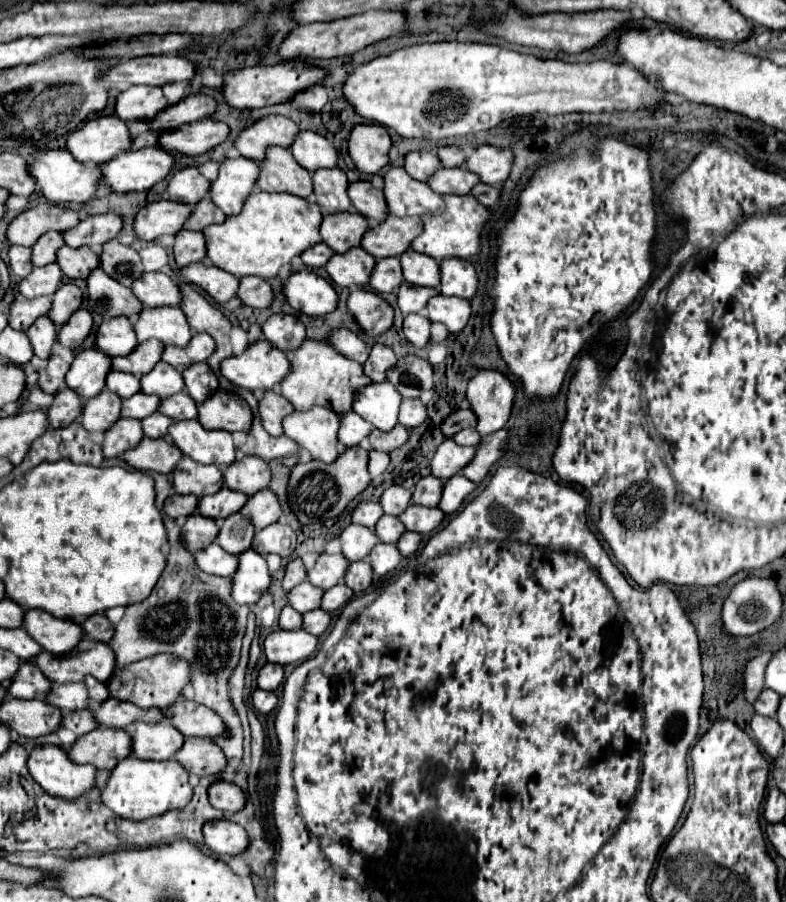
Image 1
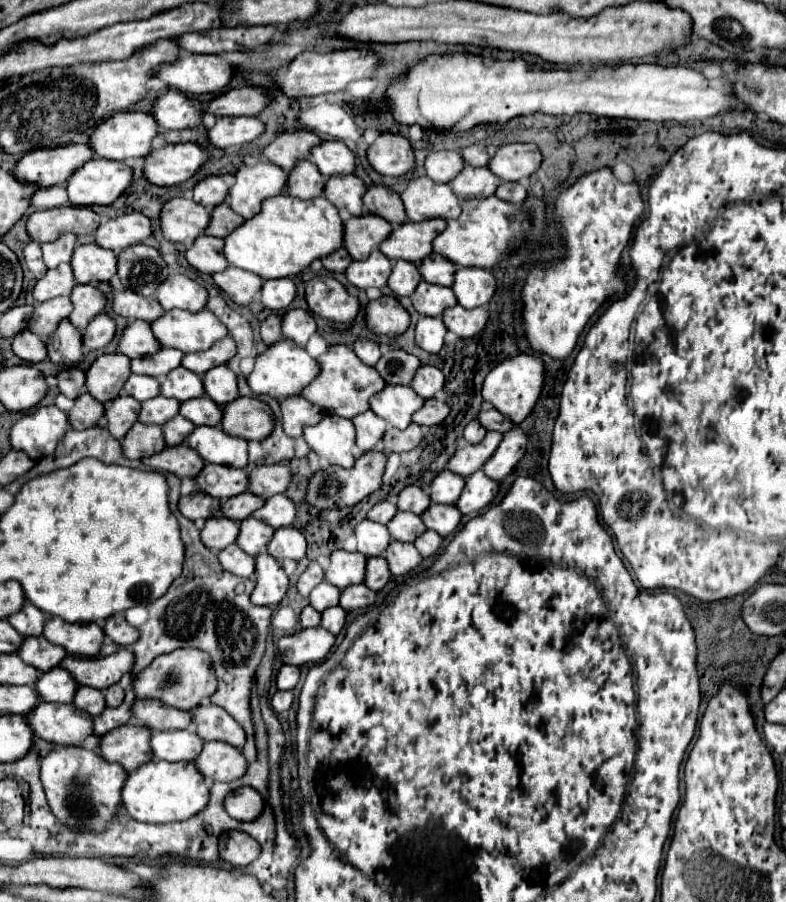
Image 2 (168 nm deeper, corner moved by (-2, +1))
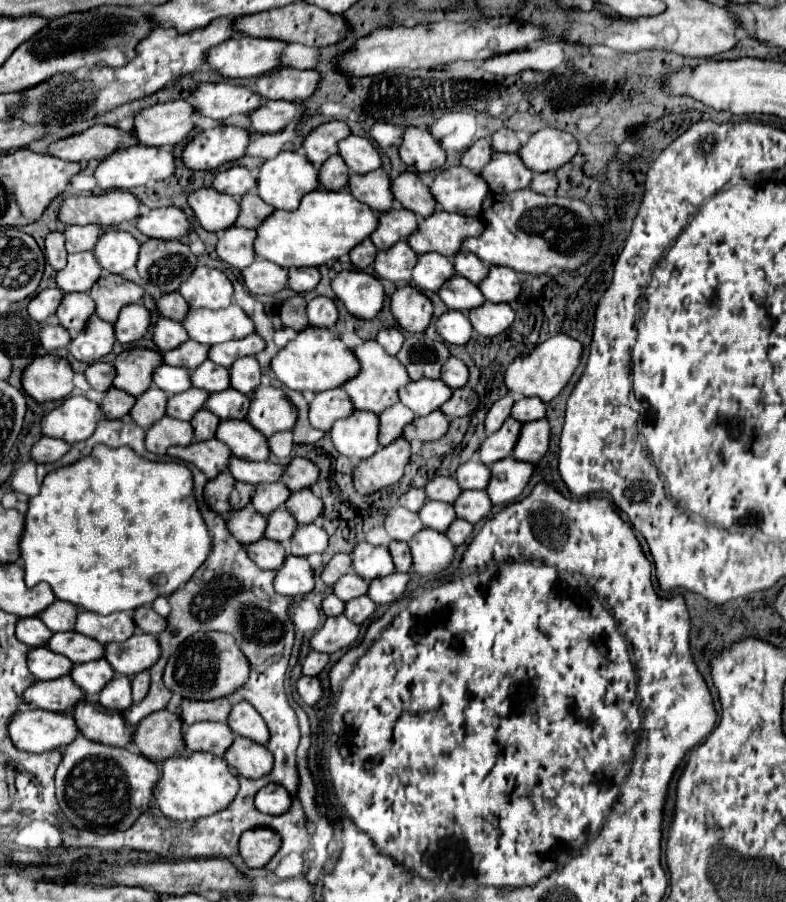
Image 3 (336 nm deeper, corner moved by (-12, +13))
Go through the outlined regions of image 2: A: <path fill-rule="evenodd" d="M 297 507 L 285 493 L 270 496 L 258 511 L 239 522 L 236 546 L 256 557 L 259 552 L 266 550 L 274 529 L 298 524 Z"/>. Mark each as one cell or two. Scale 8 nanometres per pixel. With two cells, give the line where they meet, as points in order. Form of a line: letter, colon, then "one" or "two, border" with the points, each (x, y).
A: two, border (252, 516), (264, 521), (275, 528)

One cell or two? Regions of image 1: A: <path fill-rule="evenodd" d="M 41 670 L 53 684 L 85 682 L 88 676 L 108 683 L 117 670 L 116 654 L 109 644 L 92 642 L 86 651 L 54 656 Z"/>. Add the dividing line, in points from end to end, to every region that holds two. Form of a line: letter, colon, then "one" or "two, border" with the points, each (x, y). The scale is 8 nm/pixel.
A: one

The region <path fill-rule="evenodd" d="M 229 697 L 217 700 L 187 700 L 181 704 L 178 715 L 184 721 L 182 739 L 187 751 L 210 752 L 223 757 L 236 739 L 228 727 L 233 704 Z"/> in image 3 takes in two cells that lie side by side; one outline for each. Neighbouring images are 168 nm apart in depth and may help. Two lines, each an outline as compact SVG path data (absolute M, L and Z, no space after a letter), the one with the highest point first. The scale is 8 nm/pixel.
M228 698L209 701L185 699L181 704L178 715L184 721L184 725L192 725L203 721L227 723L229 712L232 711L233 707Z
M203 721L185 725L182 739L188 752L210 752L223 757L236 735L228 727L228 723Z

